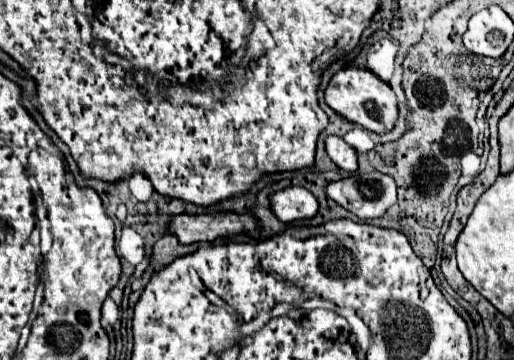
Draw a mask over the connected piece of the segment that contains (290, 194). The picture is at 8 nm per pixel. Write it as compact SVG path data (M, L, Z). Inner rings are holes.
M289 187L271 197L271 207L283 223L311 219L319 211L319 201L303 187Z

